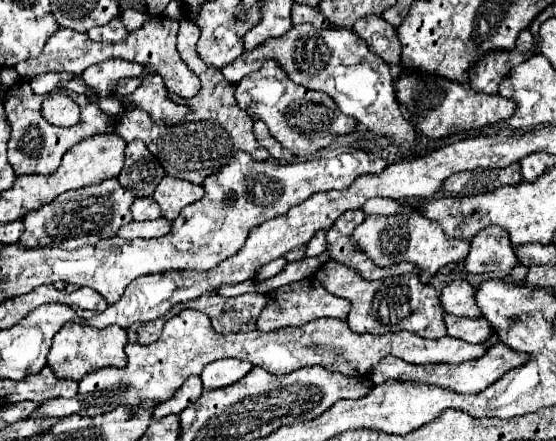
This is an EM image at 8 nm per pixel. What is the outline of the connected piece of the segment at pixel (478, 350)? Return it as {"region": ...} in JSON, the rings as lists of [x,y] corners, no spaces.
{"region":[[[182,309],[178,315],[166,321],[162,335],[152,345],[138,345],[128,343],[126,355],[128,365],[124,369],[104,367],[98,371],[90,371],[90,375],[82,377],[76,397],[62,399],[54,397],[42,403],[30,417],[32,419],[44,419],[44,417],[70,417],[74,413],[78,415],[98,415],[106,413],[118,405],[126,405],[132,411],[138,411],[142,403],[160,403],[172,399],[176,389],[186,381],[190,375],[200,375],[202,369],[216,361],[216,359],[242,359],[250,361],[252,365],[258,365],[274,375],[290,373],[300,367],[310,365],[322,365],[328,371],[340,371],[344,375],[364,375],[374,367],[374,363],[380,363],[382,357],[394,355],[398,359],[404,359],[406,363],[426,365],[426,363],[462,363],[476,357],[482,357],[486,349],[490,349],[494,343],[498,343],[498,333],[492,331],[490,339],[480,345],[462,343],[462,339],[454,337],[442,337],[442,339],[424,339],[418,335],[410,335],[408,331],[390,333],[390,335],[360,335],[350,331],[348,323],[342,319],[314,319],[302,327],[280,327],[278,331],[248,331],[248,333],[232,333],[232,335],[220,335],[212,329],[208,315],[194,309]]]}

